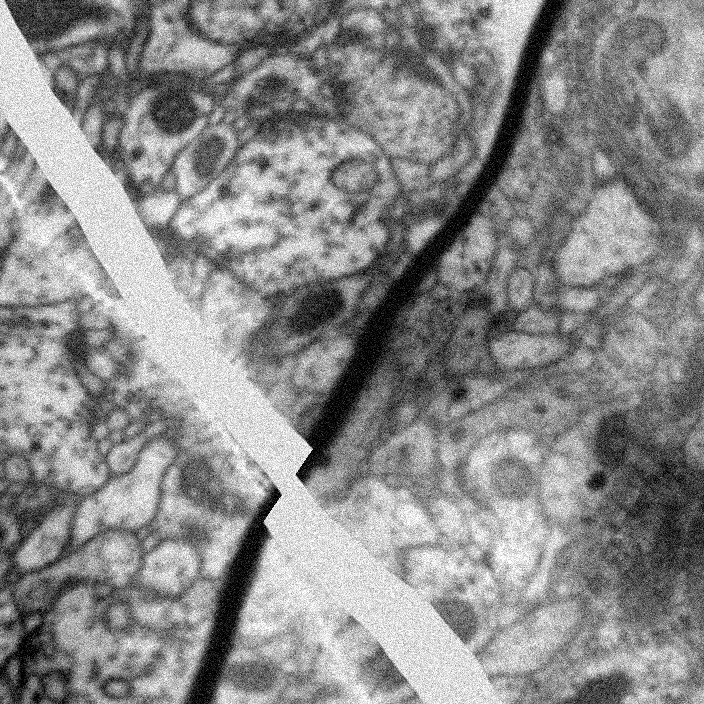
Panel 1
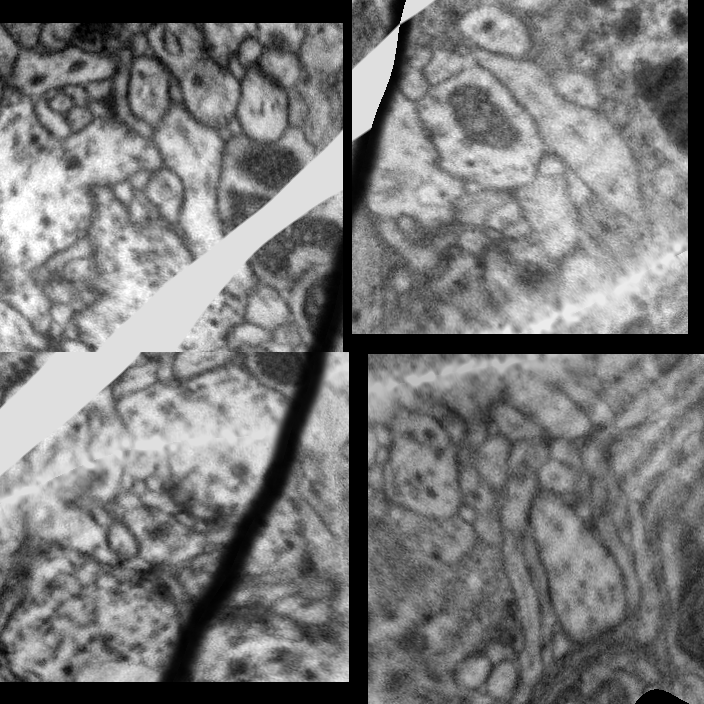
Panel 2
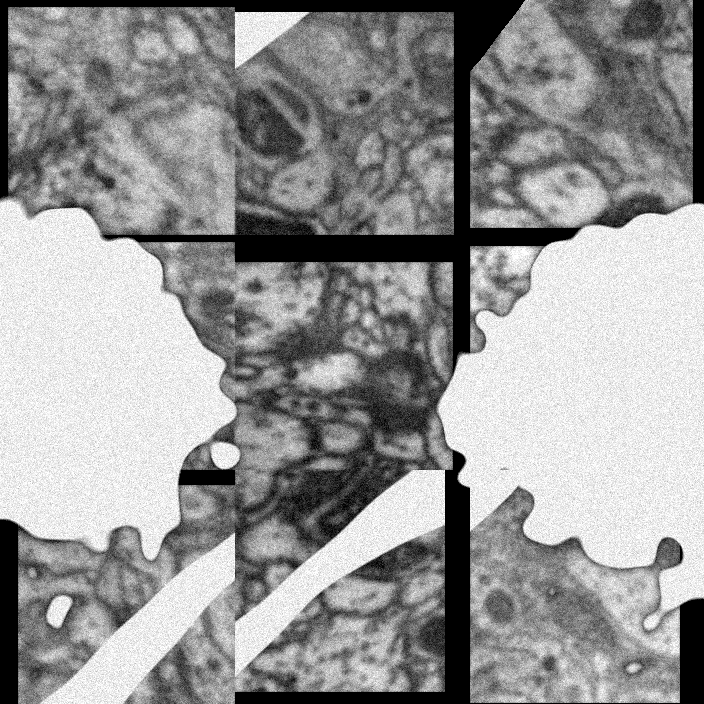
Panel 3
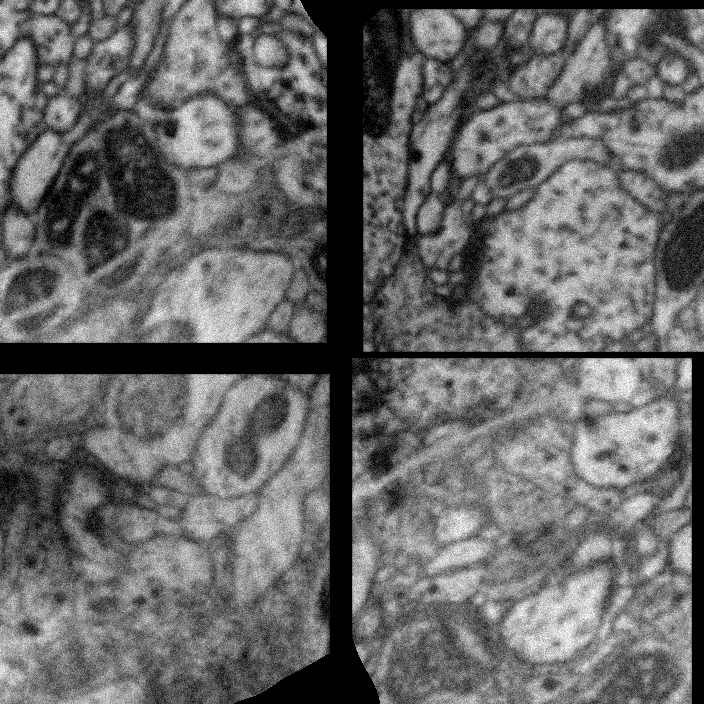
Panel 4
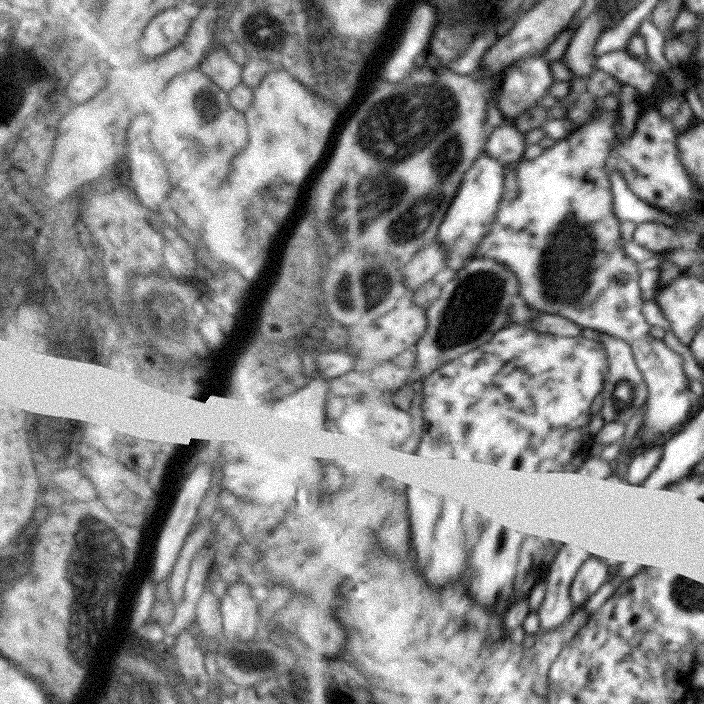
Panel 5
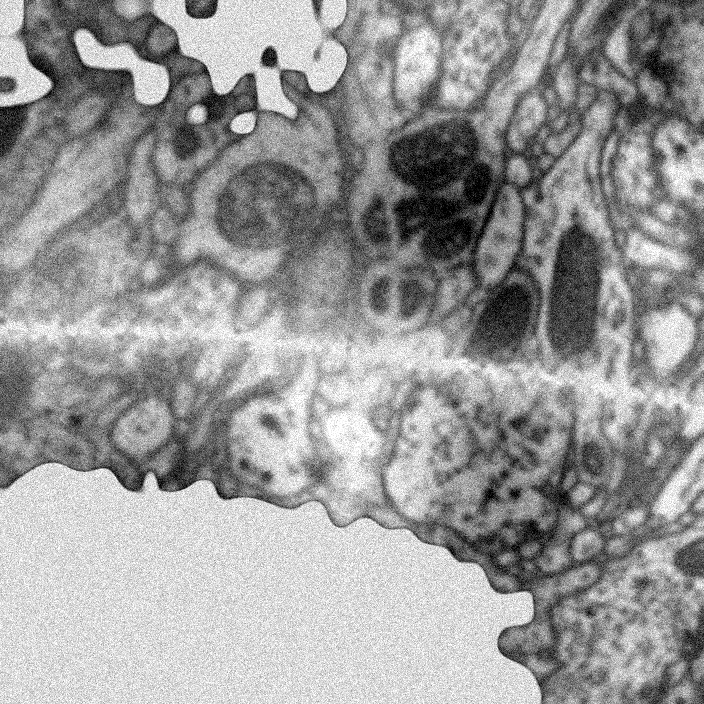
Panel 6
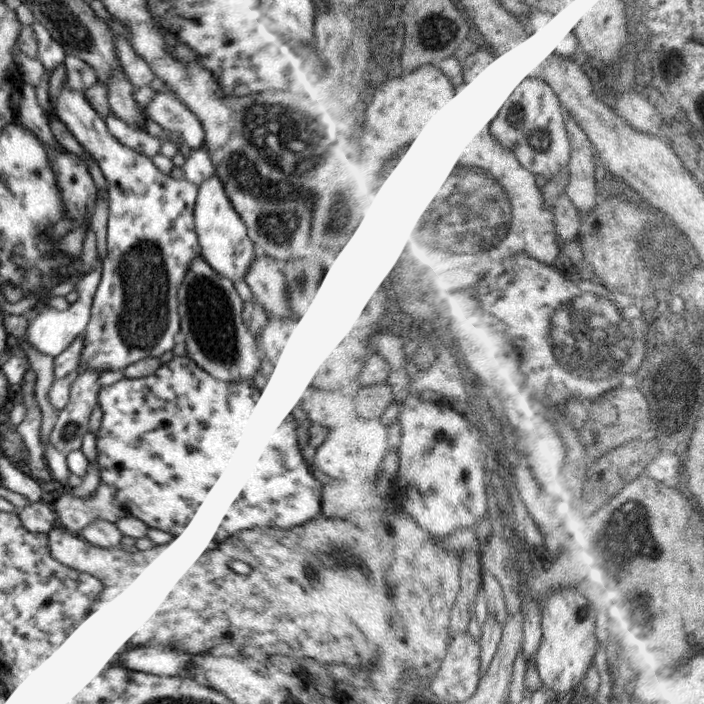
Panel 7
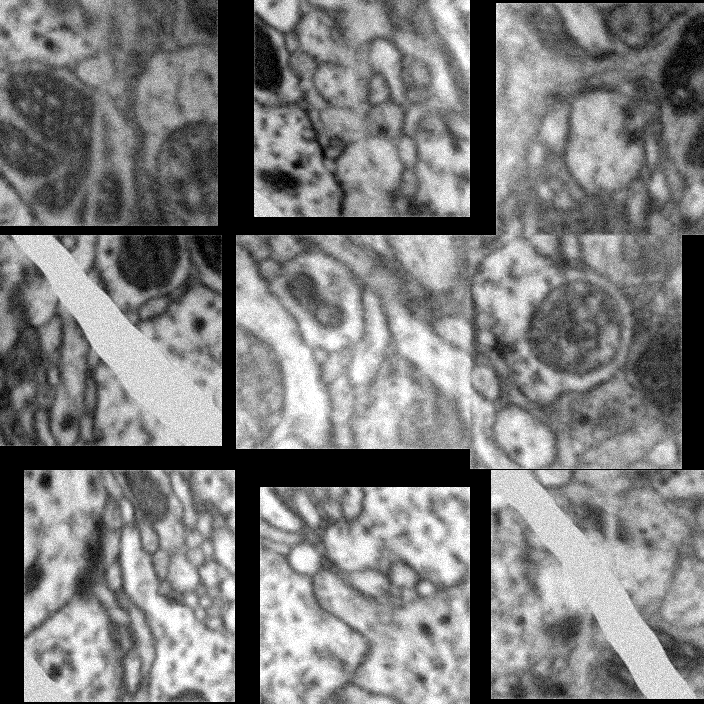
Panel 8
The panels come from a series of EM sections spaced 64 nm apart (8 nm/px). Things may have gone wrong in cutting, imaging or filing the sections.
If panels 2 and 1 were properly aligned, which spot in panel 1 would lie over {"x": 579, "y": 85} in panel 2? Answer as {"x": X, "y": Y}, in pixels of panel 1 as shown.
{"x": 507, "y": 694}

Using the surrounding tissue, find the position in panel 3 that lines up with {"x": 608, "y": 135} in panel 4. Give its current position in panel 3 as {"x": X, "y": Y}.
{"x": 424, "y": 342}

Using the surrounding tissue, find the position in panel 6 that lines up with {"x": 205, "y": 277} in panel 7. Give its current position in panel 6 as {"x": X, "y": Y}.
{"x": 513, "y": 283}

